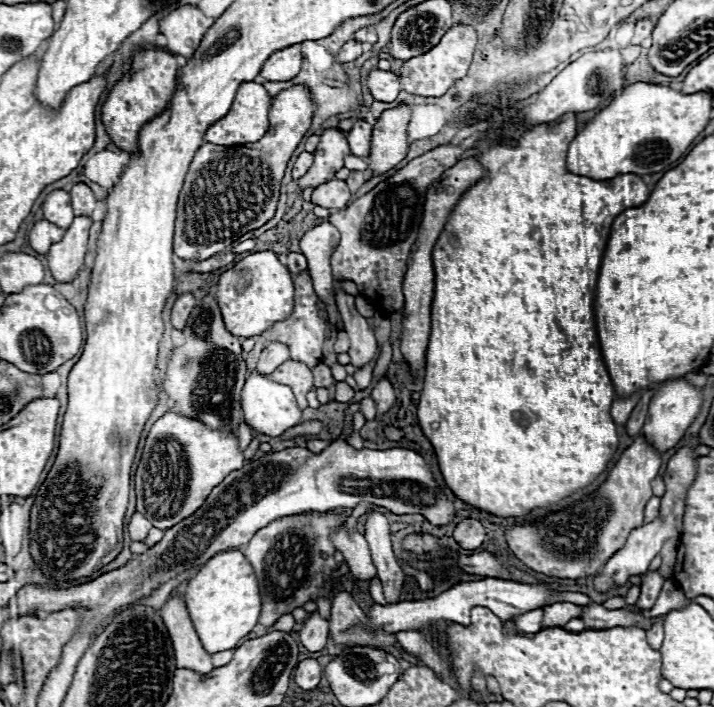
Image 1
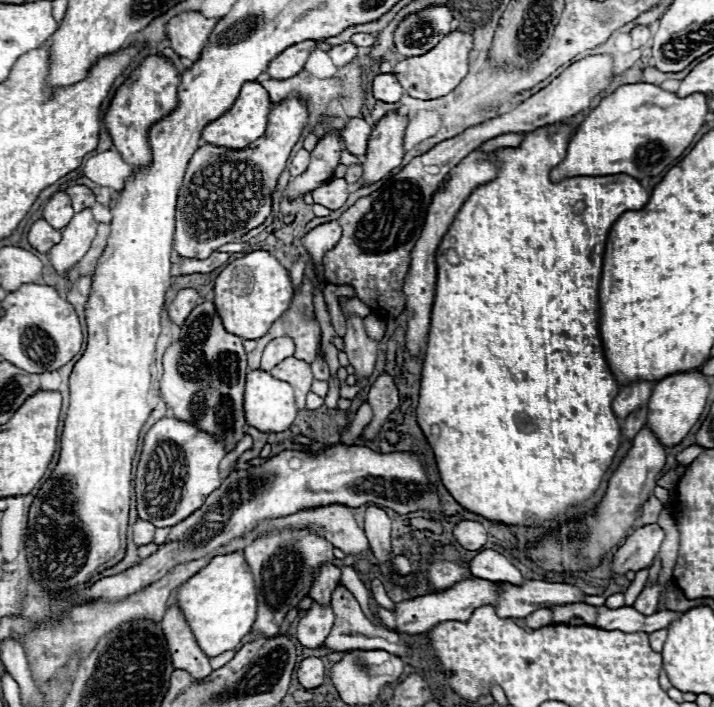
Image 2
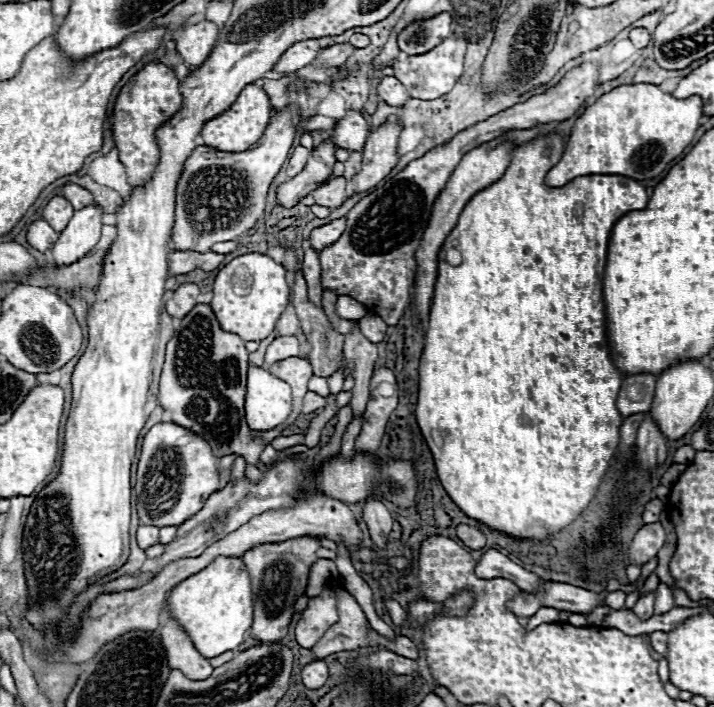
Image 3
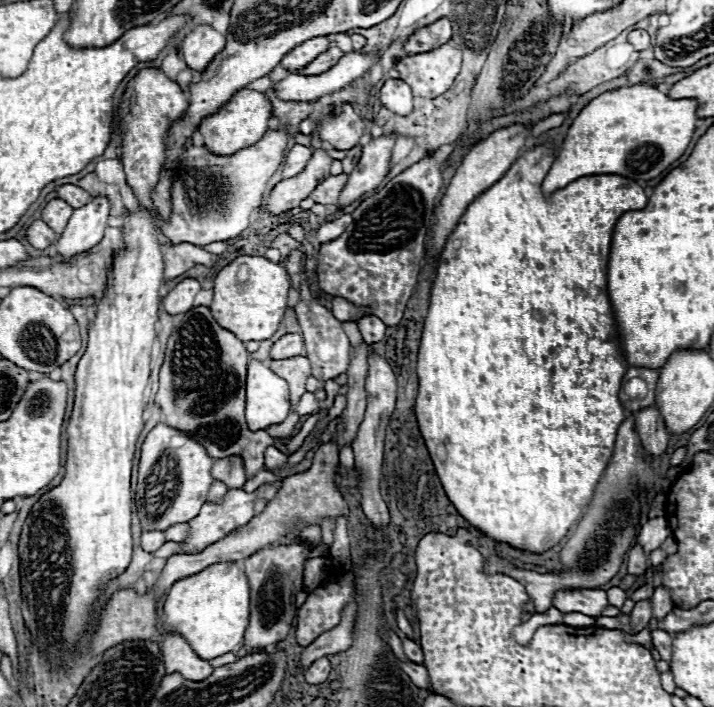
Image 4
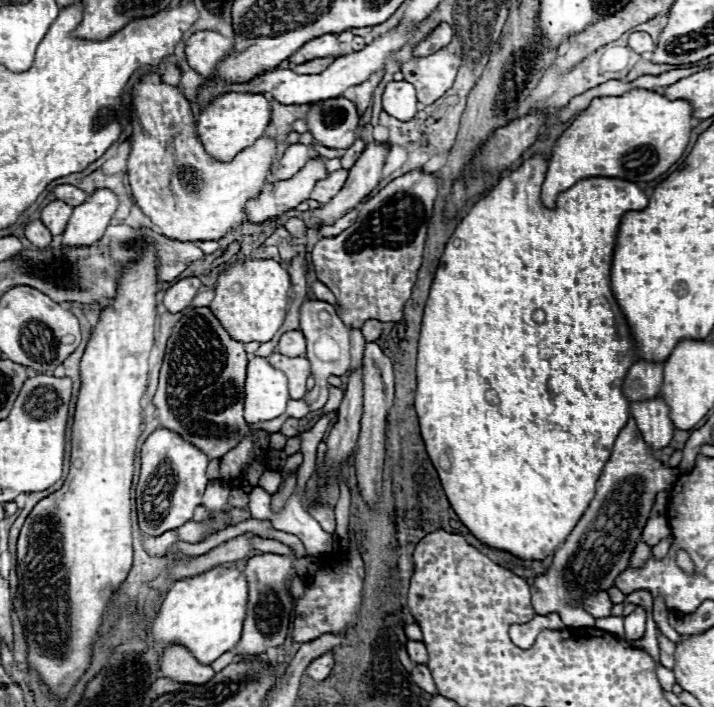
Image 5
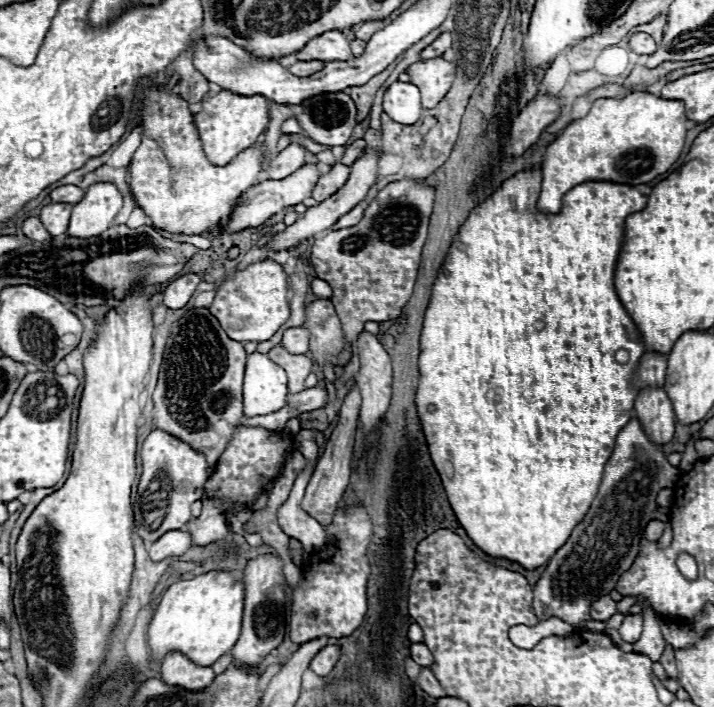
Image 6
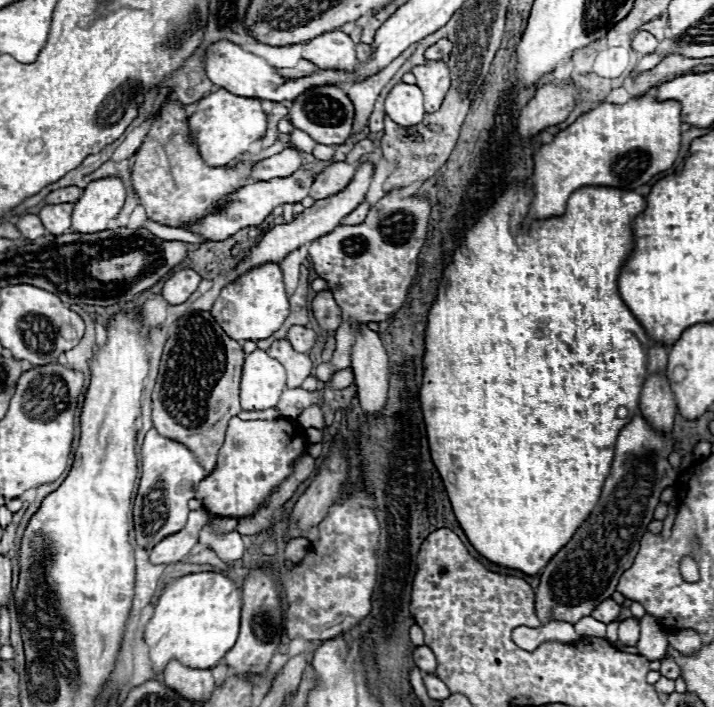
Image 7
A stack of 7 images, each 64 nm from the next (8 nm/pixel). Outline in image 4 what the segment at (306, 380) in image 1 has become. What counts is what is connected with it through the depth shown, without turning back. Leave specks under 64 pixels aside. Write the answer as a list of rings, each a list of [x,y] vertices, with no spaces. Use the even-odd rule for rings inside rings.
[[[294,356],[286,360],[268,360],[270,370],[282,376],[290,384],[290,400],[296,404],[306,392],[306,378],[310,376],[310,362],[304,356]],[[290,414],[284,422],[280,422],[278,426],[270,426],[268,432],[272,438],[292,438],[292,430],[298,424],[298,414]]]

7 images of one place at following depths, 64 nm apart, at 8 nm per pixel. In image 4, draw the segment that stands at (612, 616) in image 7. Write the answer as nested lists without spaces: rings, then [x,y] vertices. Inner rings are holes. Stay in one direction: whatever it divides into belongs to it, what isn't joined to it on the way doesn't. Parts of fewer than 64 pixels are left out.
[[[582,590],[582,592],[556,592],[554,606],[560,612],[586,612],[586,616],[602,616],[602,610],[608,606],[604,590]]]

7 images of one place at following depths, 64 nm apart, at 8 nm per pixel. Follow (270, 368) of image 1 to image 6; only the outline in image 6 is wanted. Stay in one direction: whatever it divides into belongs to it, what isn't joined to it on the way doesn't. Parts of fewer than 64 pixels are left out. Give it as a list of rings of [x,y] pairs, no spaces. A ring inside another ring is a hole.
[[[302,326],[288,328],[282,338],[282,346],[286,346],[288,352],[294,352],[294,354],[306,354],[308,342],[310,342],[310,332]]]

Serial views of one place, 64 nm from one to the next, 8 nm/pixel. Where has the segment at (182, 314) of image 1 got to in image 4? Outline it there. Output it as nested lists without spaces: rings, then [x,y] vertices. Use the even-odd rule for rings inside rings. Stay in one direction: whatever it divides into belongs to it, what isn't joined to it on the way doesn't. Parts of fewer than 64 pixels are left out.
[[[186,278],[182,282],[178,282],[168,296],[164,298],[164,308],[168,314],[182,314],[188,312],[194,304],[194,296],[200,292],[200,282],[194,278]]]

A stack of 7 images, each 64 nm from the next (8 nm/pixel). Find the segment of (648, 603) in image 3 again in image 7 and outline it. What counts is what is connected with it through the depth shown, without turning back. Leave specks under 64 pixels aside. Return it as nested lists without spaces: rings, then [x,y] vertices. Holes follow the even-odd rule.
[[[628,618],[618,626],[618,646],[636,646],[640,634],[640,622],[636,618]]]

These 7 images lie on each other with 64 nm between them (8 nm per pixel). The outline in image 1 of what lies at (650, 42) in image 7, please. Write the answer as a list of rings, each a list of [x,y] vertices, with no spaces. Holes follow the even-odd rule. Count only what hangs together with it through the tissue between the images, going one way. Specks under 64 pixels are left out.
[[[638,20],[636,22],[636,28],[634,28],[634,38],[632,38],[632,44],[640,44],[642,40],[650,38],[652,36],[652,30],[654,30],[654,20]]]

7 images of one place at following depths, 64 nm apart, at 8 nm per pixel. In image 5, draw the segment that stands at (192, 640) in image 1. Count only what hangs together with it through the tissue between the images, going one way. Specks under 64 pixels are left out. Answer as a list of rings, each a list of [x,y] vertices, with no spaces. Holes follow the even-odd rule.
[[[176,644],[164,650],[160,670],[164,678],[184,684],[206,684],[216,674],[208,664],[200,664],[184,646]]]

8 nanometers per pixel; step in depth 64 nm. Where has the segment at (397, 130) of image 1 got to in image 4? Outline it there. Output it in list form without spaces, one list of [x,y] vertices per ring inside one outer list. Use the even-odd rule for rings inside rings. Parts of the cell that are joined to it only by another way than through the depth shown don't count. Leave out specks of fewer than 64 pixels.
[[[390,134],[390,136],[372,138],[370,144],[366,144],[362,148],[362,156],[360,156],[356,168],[348,176],[348,182],[336,202],[336,210],[350,206],[358,198],[362,198],[366,192],[374,190],[386,178],[394,142],[396,142],[396,138]]]

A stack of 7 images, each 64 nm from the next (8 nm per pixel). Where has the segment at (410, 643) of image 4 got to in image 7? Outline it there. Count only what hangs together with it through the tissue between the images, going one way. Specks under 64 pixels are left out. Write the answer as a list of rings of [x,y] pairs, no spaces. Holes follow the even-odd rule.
[[[418,646],[414,650],[414,662],[424,674],[436,674],[438,662],[436,662],[436,656],[430,652],[428,646]]]

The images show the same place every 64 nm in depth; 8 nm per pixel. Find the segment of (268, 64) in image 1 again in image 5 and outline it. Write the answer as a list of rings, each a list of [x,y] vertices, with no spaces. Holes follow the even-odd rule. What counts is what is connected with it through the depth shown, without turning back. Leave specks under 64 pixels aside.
[[[324,34],[324,36],[318,36],[310,42],[306,42],[294,56],[290,56],[290,64],[302,64],[302,62],[308,62],[308,60],[316,60],[316,58],[340,58],[344,56],[344,50],[342,50],[342,44],[338,40],[338,34]]]

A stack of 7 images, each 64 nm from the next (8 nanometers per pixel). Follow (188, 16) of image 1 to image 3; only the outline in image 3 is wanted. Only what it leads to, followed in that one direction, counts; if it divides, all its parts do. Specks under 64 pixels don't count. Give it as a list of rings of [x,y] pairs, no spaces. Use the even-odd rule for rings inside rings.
[[[202,20],[192,26],[184,26],[176,32],[176,50],[182,54],[184,62],[192,68],[202,66],[202,62],[210,56],[218,42],[218,28],[216,24]]]

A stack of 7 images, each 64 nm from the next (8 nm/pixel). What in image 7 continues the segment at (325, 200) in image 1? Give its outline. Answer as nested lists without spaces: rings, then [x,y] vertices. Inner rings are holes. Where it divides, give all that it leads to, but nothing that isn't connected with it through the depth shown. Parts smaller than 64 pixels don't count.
[[[332,162],[328,164],[314,180],[312,188],[310,188],[310,196],[314,200],[322,200],[328,196],[334,196],[336,192],[344,190],[350,180],[356,174],[358,164],[348,164],[348,162]]]

